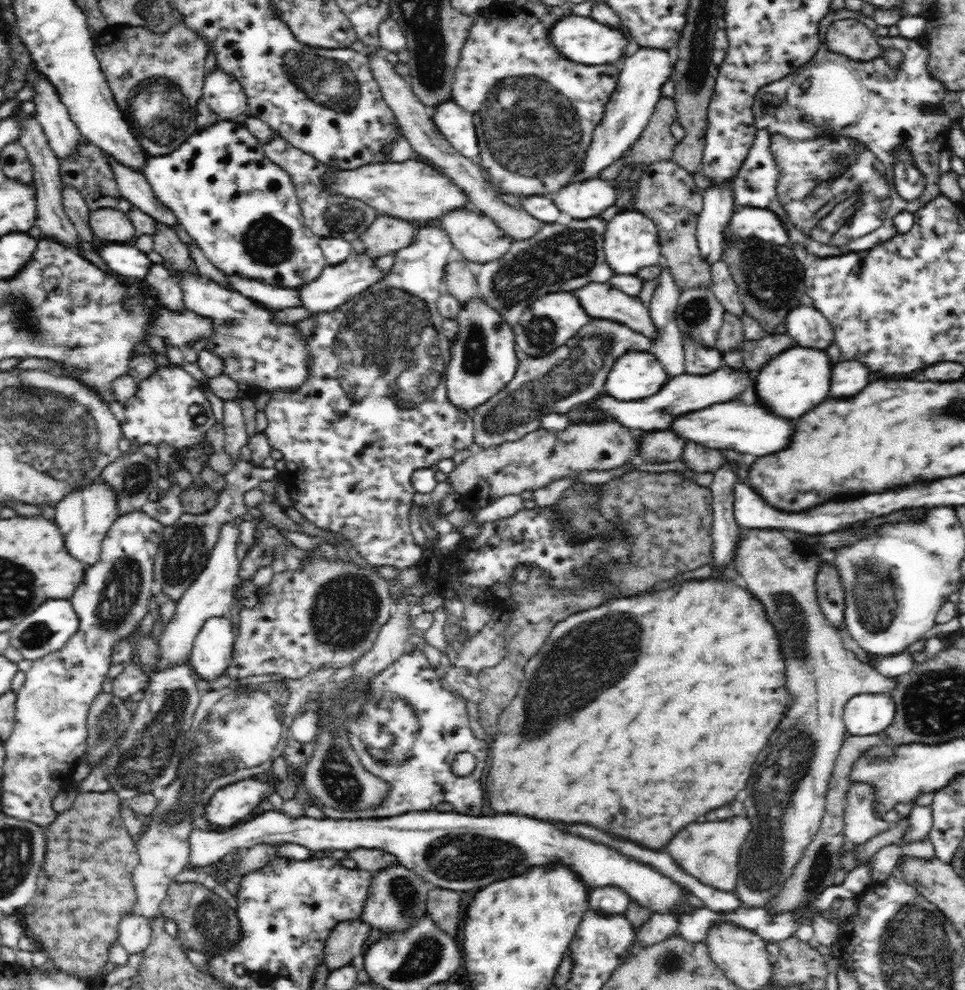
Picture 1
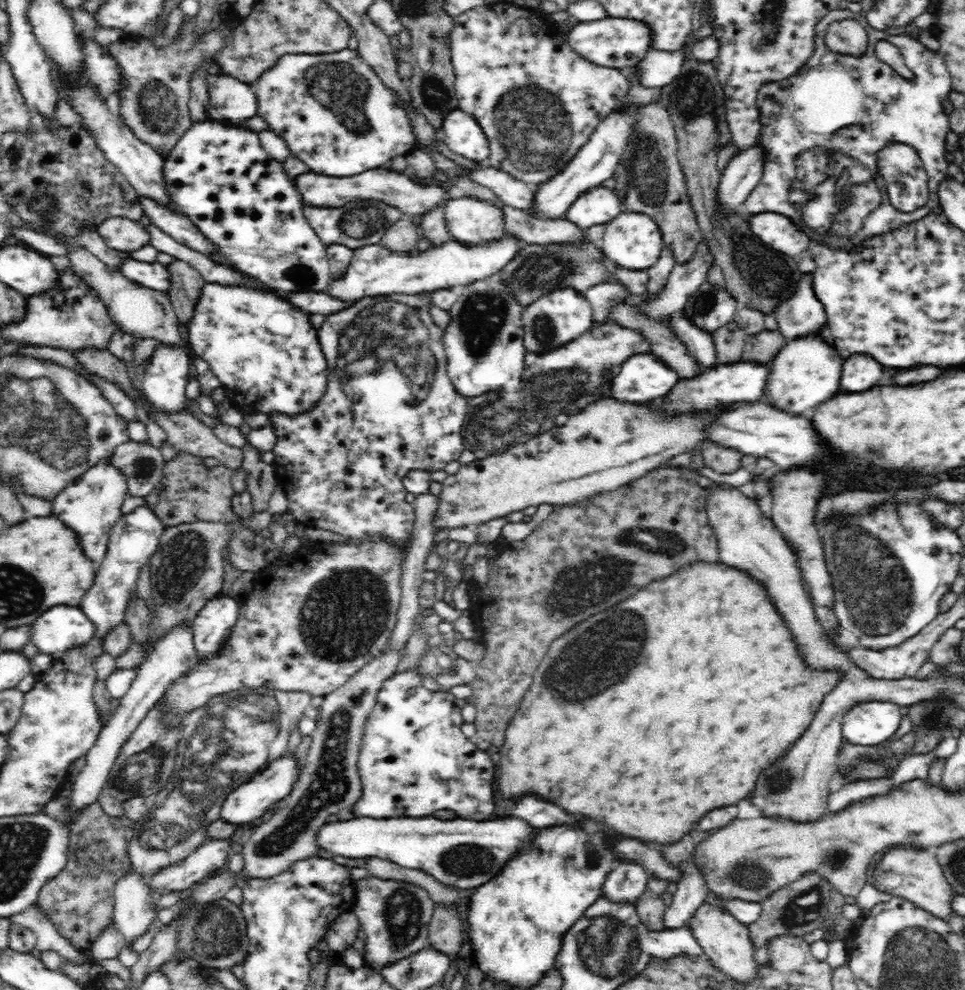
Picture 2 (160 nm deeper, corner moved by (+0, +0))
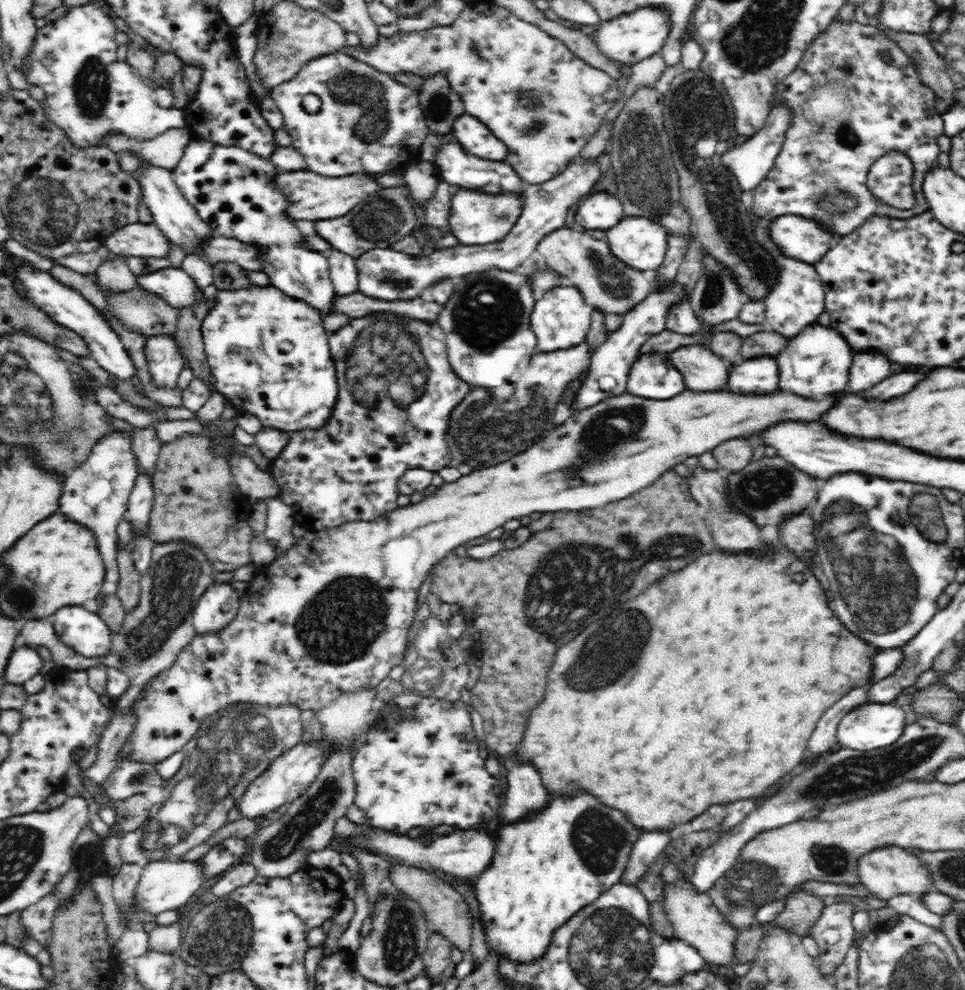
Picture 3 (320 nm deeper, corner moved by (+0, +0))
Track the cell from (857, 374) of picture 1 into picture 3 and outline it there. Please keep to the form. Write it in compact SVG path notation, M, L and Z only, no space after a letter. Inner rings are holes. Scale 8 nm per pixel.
M858 352L854 354L854 362L850 368L850 382L848 388L852 392L862 392L892 374L892 364L884 353Z

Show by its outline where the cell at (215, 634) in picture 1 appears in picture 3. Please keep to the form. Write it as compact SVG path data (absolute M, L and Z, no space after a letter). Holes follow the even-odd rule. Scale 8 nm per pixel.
M213 582L193 610L196 634L217 633L237 615L243 595L229 583Z

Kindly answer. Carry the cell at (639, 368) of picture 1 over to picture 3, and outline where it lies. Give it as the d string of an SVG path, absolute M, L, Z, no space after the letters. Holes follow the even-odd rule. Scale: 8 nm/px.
M642 353L629 371L627 393L633 397L665 400L685 392L682 374L669 362L667 353Z

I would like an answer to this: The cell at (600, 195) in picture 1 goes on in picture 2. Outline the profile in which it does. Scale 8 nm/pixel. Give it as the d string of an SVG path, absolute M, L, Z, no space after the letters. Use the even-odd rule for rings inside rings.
M601 185L580 194L572 202L572 206L568 206L564 218L577 224L580 229L585 229L610 222L622 210L624 210L622 199Z

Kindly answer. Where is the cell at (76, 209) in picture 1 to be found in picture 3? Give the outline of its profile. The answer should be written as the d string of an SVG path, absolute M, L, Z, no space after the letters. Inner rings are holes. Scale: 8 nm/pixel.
M114 254L110 260L102 262L96 275L101 288L111 290L113 294L132 290L138 285L136 275L130 270L124 257L118 254Z

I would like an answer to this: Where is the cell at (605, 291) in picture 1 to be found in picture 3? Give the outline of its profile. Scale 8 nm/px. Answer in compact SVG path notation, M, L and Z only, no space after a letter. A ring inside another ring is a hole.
M704 345L680 346L668 352L669 362L682 374L685 386L692 391L725 391L730 368L724 359Z

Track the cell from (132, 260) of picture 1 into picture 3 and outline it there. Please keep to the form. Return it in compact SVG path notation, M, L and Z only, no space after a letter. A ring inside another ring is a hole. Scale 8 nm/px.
M162 268L144 276L136 276L136 282L142 289L157 294L175 309L192 306L197 300L198 286L182 268Z

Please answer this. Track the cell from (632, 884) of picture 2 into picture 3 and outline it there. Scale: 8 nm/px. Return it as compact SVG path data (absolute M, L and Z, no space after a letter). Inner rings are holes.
M642 832L636 846L632 848L628 868L622 876L622 880L626 880L626 882L622 883L636 887L642 876L646 874L650 864L670 844L670 832L648 832L648 834Z

